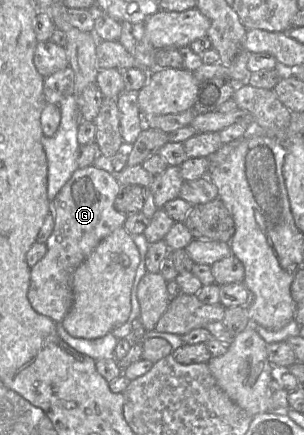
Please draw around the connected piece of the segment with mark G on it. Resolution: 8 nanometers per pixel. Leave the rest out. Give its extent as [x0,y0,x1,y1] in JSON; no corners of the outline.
[28,165,126,323]

